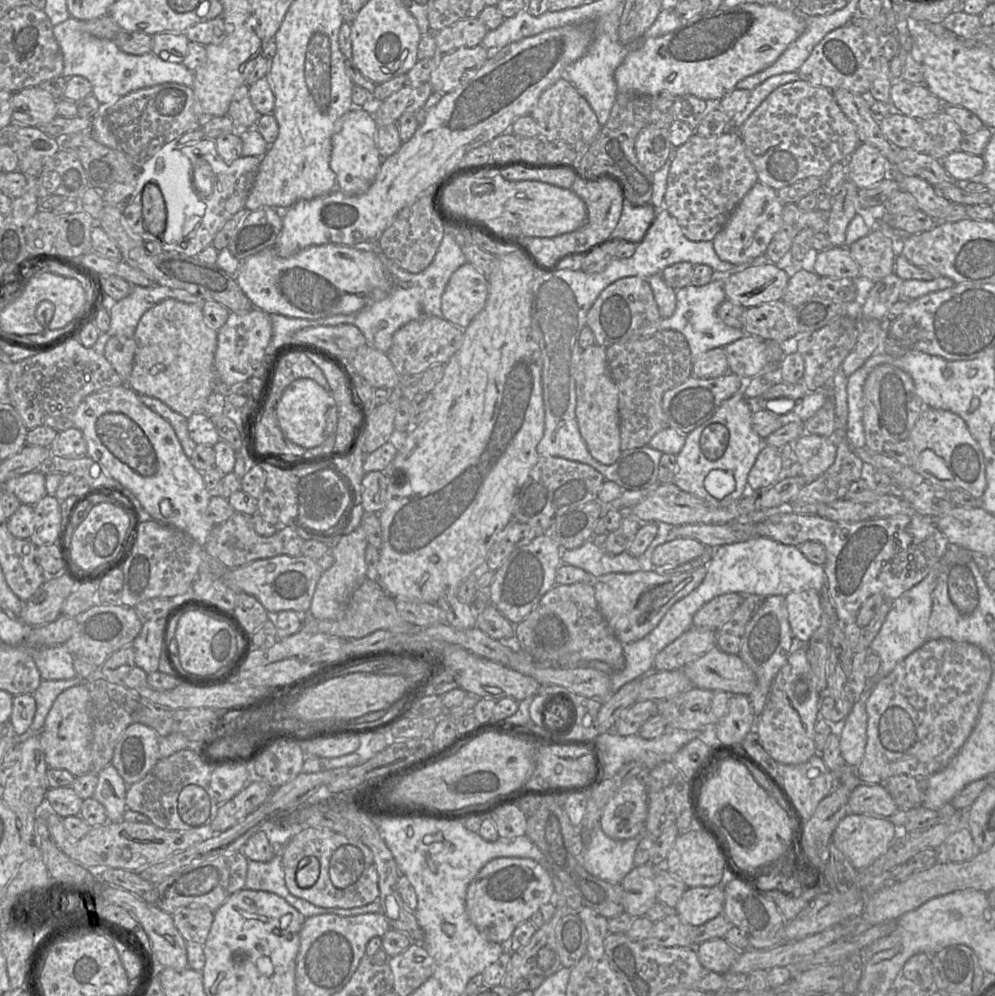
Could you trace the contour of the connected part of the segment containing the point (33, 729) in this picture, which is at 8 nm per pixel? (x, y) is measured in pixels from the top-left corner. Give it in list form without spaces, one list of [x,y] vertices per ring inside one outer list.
[[[79,676],[67,680],[42,680],[32,694],[36,702],[36,712],[30,728],[22,734],[24,738],[27,740],[34,734],[40,734],[46,716],[58,695],[64,690],[82,683],[85,683],[85,681]]]

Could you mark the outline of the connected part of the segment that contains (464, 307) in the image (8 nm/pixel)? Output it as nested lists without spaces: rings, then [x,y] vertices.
[[[466,262],[450,277],[441,298],[442,317],[466,329],[482,311],[489,293],[487,277]]]

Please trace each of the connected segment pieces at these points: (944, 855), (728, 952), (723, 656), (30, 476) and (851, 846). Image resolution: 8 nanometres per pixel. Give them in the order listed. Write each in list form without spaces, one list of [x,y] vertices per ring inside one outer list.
[[[963,827],[951,834],[940,847],[938,862],[964,862],[979,853],[968,827]]]
[[[724,938],[706,940],[695,949],[700,964],[721,975],[727,973],[743,953],[730,945]]]
[[[718,646],[682,670],[692,686],[701,689],[748,696],[756,685],[754,672],[740,656],[725,653]]]
[[[35,470],[9,479],[2,492],[14,494],[22,504],[34,505],[46,495],[45,475]]]
[[[850,813],[838,823],[831,840],[859,871],[882,856],[898,835],[887,818]]]

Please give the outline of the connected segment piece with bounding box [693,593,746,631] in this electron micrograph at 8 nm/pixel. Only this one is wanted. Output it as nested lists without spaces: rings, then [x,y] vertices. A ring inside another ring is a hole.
[[[727,593],[715,597],[695,613],[693,626],[718,631],[739,607],[744,596]]]

